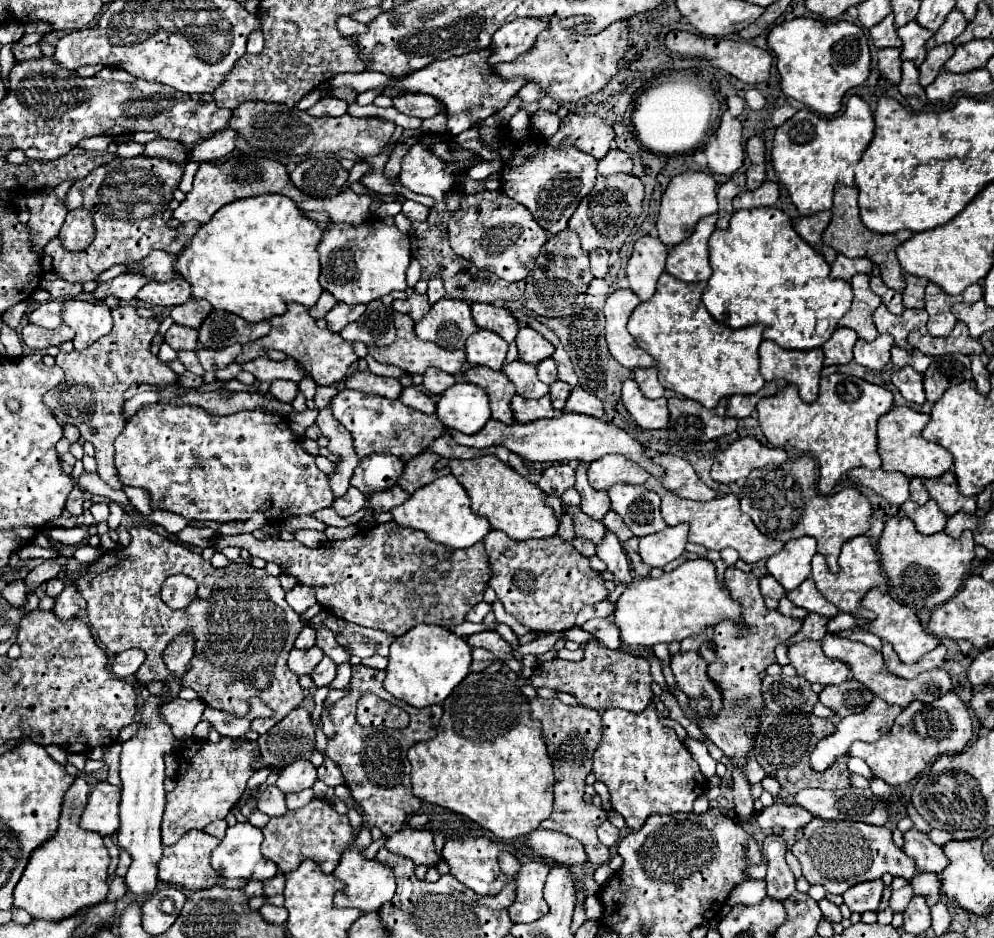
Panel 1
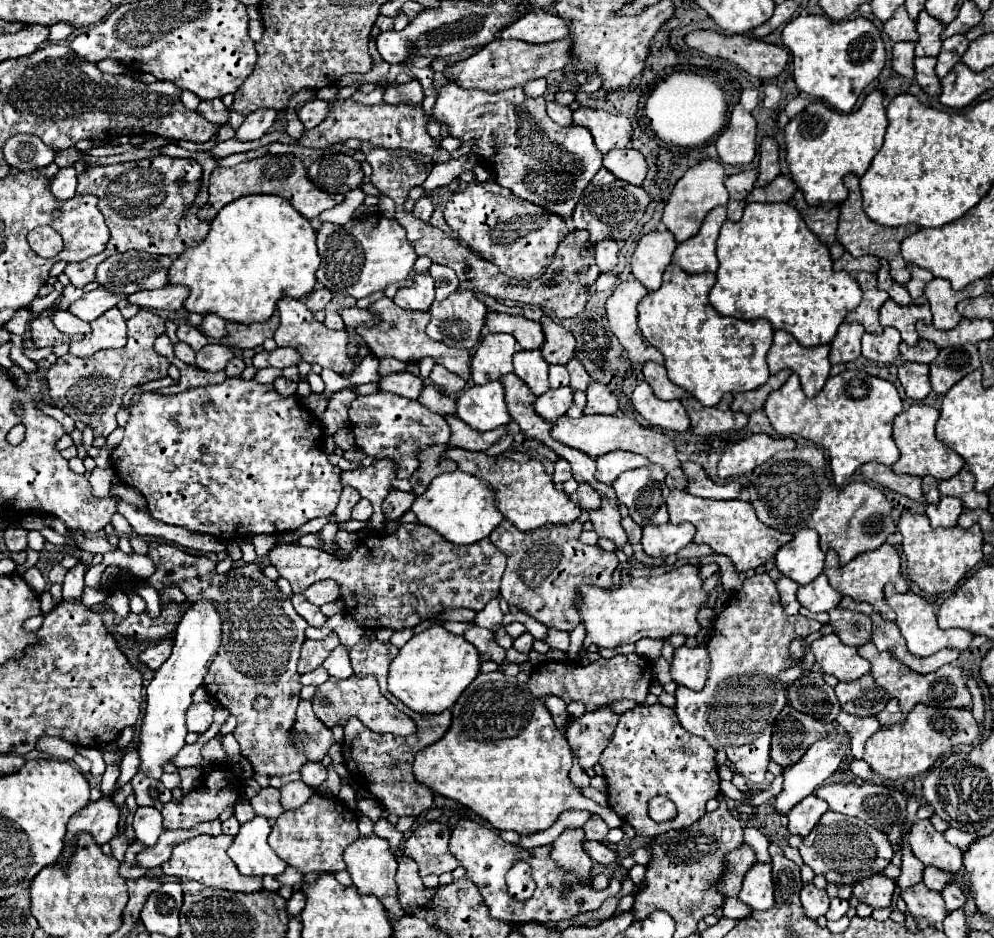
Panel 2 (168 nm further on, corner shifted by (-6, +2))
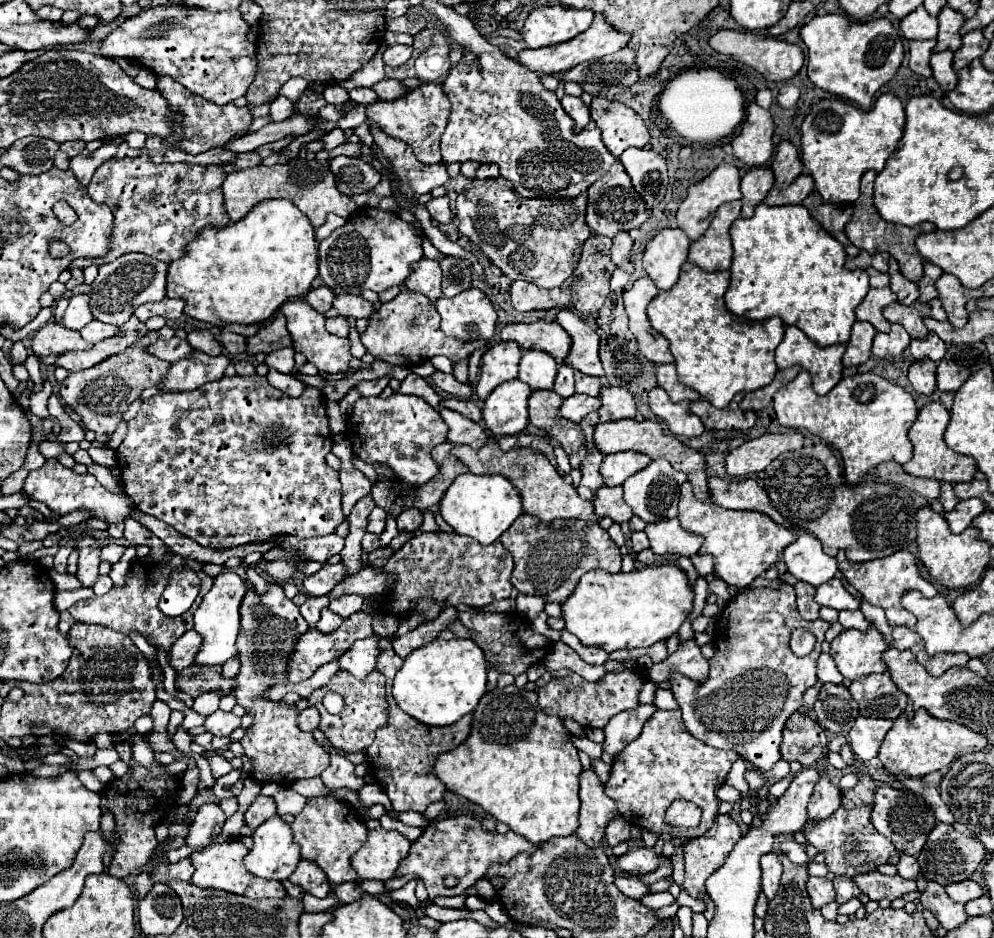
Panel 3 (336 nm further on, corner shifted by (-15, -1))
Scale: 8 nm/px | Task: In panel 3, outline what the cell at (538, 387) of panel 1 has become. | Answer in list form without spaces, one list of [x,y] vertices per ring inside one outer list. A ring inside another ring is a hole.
[[[525,350],[519,364],[519,380],[533,390],[553,390],[557,376],[557,362],[541,350]]]

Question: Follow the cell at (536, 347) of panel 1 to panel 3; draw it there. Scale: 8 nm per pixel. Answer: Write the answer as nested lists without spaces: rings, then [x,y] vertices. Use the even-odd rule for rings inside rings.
[[[561,310],[557,314],[557,322],[563,330],[571,336],[571,350],[563,364],[581,370],[587,376],[603,376],[603,366],[599,360],[599,336],[593,328],[589,328],[579,316],[575,316],[571,310]]]

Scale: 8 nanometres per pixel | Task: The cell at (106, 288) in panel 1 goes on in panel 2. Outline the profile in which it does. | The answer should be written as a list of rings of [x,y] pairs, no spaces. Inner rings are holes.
[[[98,287],[90,293],[84,293],[78,301],[70,303],[68,311],[72,315],[76,315],[78,319],[84,319],[84,321],[94,321],[98,319],[104,311],[108,311],[110,307],[114,307],[120,299],[124,299],[122,295],[112,295],[110,291],[106,291],[104,287]]]

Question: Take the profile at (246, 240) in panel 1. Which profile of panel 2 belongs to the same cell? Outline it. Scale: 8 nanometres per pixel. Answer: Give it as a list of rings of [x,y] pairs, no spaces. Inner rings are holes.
[[[248,195],[226,205],[210,223],[208,235],[174,259],[168,271],[170,285],[184,285],[190,289],[184,309],[188,313],[216,313],[226,321],[252,323],[266,321],[276,311],[276,301],[282,297],[302,299],[314,291],[316,269],[320,257],[316,251],[316,233],[310,221],[302,217],[286,199],[276,195]]]

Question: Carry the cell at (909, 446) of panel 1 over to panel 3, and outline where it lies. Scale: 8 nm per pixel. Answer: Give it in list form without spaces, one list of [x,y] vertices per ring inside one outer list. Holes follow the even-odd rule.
[[[929,402],[919,410],[917,422],[909,428],[909,440],[913,444],[913,458],[907,464],[903,464],[903,470],[907,474],[923,476],[923,478],[937,478],[937,480],[945,480],[949,484],[967,482],[973,478],[973,474],[977,472],[975,460],[971,456],[953,452],[951,448],[947,448],[947,444],[943,440],[947,424],[949,424],[949,412],[947,412],[947,408],[943,408],[937,402]]]

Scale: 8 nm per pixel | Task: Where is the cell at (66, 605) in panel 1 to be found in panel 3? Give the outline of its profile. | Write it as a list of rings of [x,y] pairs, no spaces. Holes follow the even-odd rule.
[[[75,536],[77,550],[79,550],[79,570],[77,578],[85,588],[91,588],[99,576],[99,546],[93,536]]]

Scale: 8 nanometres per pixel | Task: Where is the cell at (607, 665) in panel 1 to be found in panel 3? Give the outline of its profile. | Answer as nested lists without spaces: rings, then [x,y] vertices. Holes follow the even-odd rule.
[[[625,666],[621,672],[607,672],[601,680],[597,682],[587,682],[579,674],[569,674],[565,678],[553,678],[549,684],[543,688],[537,688],[539,694],[539,706],[553,716],[559,718],[573,718],[585,728],[603,728],[609,718],[623,710],[633,710],[639,706],[639,692],[643,688],[645,680],[641,674],[641,668],[635,666]]]

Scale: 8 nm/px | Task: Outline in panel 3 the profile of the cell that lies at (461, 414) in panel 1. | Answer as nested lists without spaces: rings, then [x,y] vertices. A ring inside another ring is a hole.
[[[509,380],[499,384],[489,398],[483,402],[483,424],[485,428],[501,438],[521,432],[527,422],[527,398],[531,388],[521,380]]]

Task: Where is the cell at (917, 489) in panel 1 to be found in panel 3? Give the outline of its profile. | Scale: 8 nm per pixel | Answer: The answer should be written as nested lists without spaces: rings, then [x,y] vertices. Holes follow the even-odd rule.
[[[941,482],[941,496],[939,496],[939,502],[943,504],[943,508],[949,512],[955,508],[955,504],[959,502],[959,498],[953,494],[953,486],[947,484],[947,482]]]

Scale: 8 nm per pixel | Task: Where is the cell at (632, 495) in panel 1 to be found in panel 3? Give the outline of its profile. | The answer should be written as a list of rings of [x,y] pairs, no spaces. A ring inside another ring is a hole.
[[[653,460],[645,470],[633,474],[623,482],[623,498],[631,506],[633,514],[645,522],[659,522],[677,516],[677,502],[679,502],[679,486],[687,480],[687,474],[677,472],[667,460]]]

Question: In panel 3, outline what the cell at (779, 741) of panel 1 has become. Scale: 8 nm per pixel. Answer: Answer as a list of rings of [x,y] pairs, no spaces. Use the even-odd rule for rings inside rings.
[[[795,712],[783,728],[781,758],[787,762],[799,762],[801,766],[815,764],[825,752],[827,730],[823,730],[811,716]]]

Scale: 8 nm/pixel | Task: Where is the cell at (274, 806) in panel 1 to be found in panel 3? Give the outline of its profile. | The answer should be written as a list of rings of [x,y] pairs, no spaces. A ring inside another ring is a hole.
[[[257,796],[255,802],[245,812],[245,822],[255,830],[261,822],[277,816],[277,806],[271,796]]]

